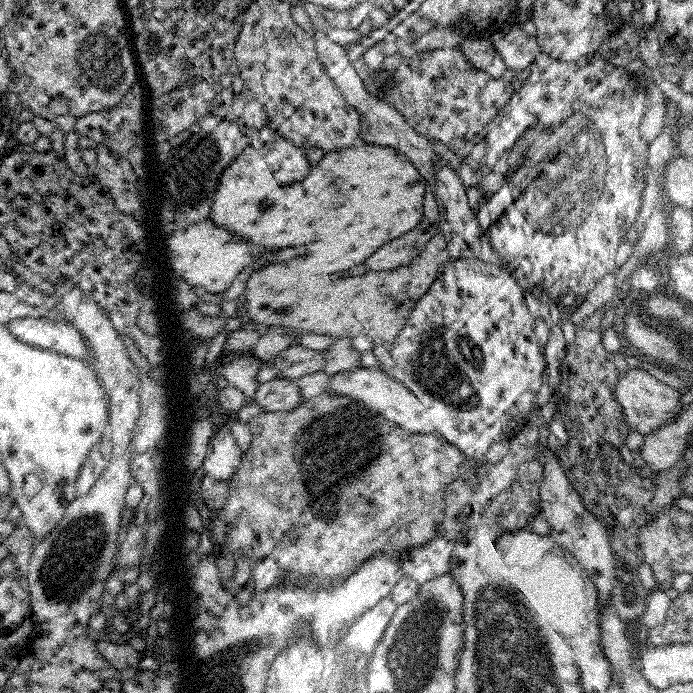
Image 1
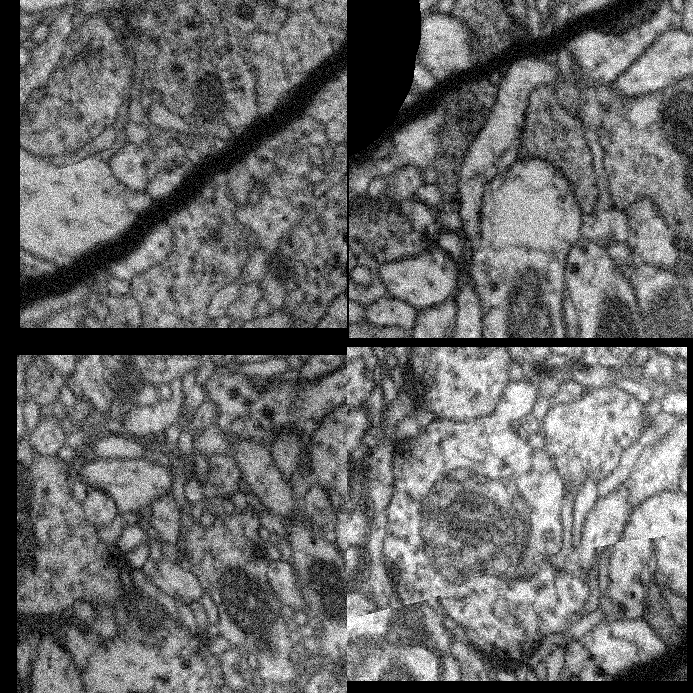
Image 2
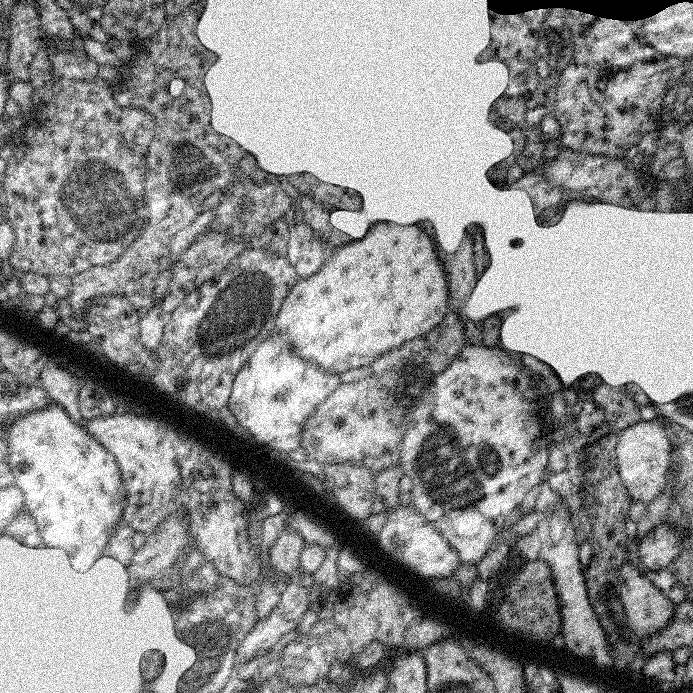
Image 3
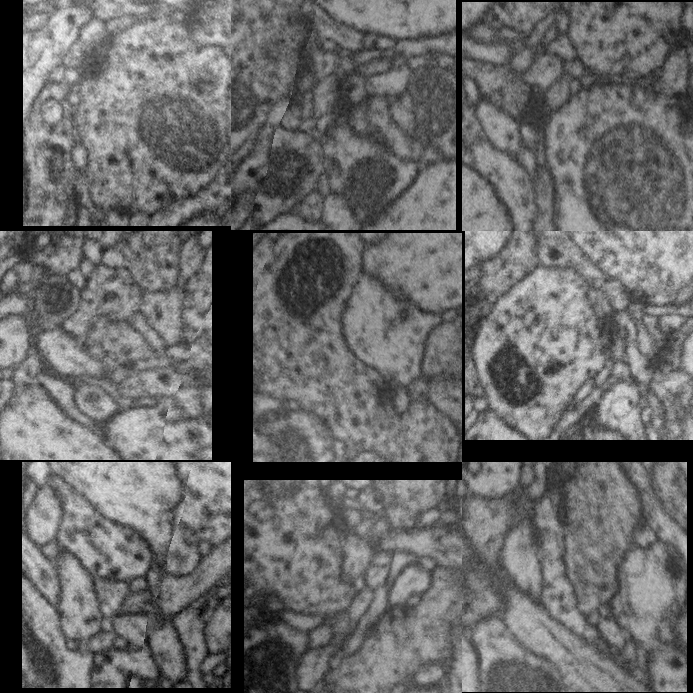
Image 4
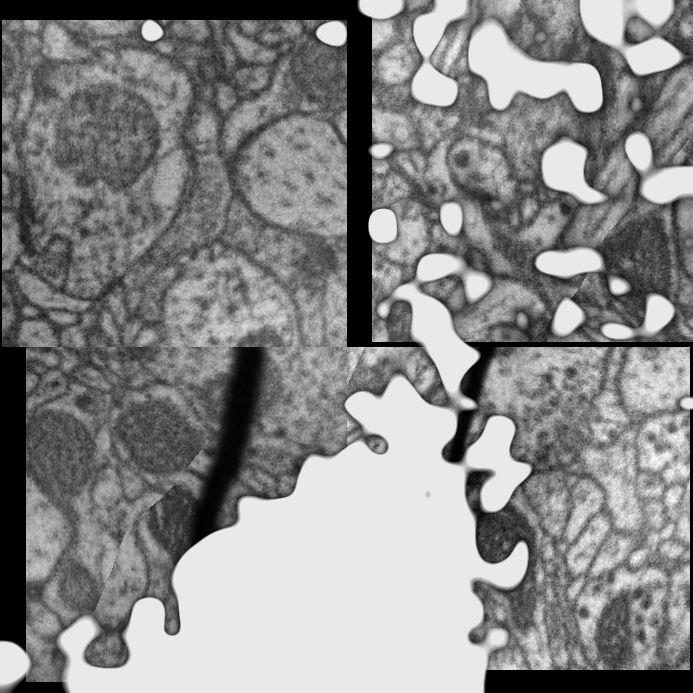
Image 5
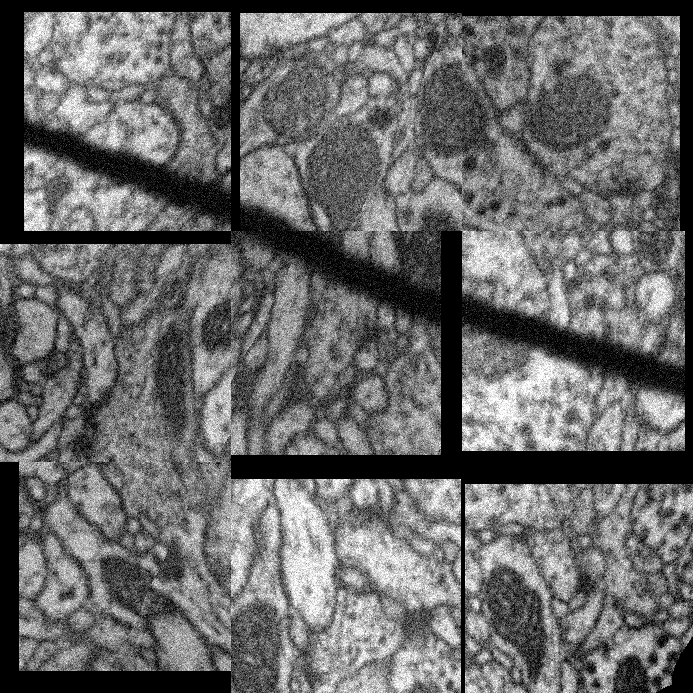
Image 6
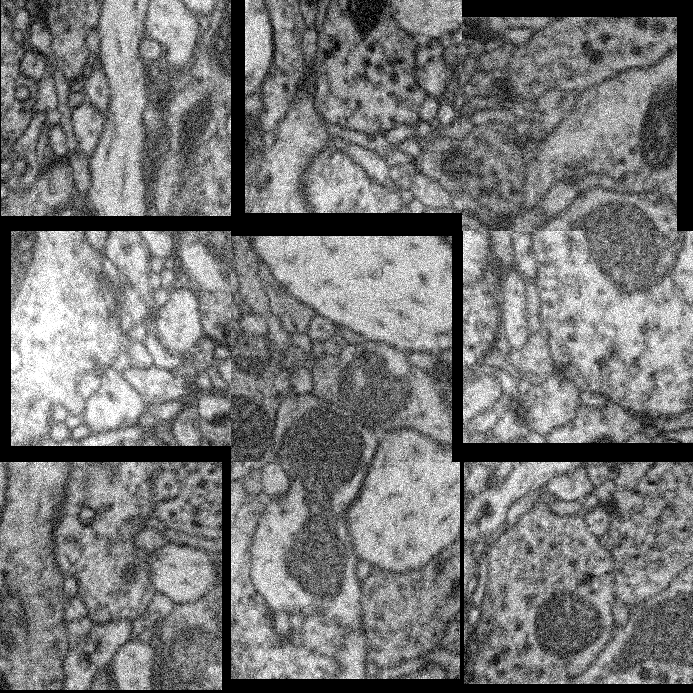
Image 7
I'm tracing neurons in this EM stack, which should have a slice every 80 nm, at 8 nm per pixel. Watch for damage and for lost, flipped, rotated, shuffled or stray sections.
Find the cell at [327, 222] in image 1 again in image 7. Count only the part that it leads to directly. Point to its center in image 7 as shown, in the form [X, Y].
[424, 482]

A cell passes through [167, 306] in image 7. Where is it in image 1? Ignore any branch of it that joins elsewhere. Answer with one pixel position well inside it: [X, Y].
[663, 448]

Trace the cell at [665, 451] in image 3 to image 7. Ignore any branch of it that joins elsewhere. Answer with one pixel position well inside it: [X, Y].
[132, 666]

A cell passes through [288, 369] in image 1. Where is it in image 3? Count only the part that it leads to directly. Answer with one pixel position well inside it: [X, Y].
[354, 488]

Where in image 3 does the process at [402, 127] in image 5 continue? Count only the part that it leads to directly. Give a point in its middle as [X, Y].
[685, 630]

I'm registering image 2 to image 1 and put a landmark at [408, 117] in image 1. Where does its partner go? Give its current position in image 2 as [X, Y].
[633, 460]

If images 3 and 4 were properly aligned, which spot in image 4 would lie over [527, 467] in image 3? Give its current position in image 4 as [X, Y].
[590, 364]

